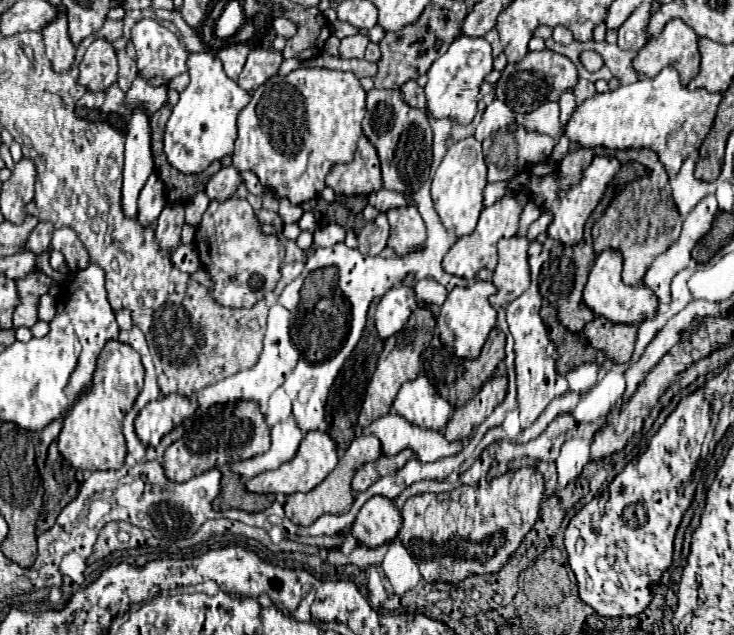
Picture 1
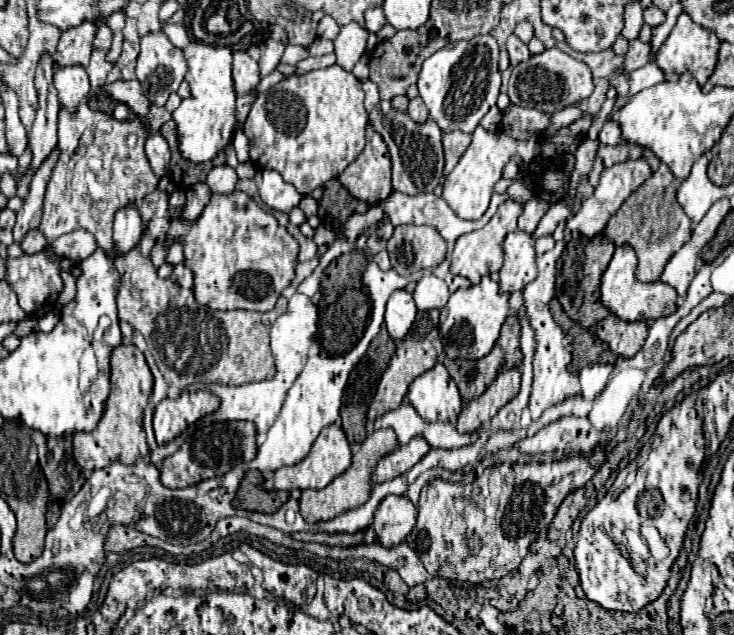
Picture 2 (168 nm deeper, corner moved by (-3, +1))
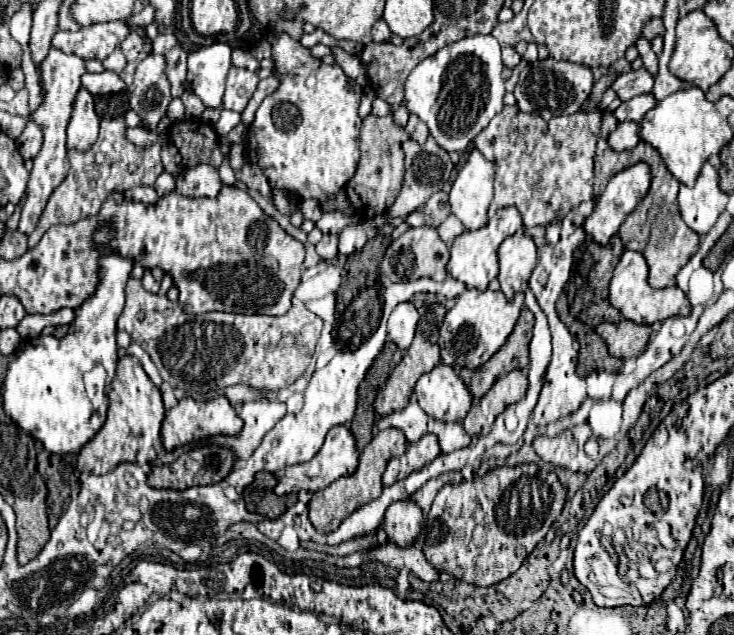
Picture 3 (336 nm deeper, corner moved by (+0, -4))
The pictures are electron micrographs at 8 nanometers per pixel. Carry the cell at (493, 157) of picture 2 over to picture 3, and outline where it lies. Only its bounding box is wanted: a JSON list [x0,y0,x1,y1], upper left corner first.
[450,149,494,229]

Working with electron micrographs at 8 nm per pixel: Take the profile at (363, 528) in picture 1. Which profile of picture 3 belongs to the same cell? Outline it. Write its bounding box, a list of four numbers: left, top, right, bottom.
[382,499,424,547]

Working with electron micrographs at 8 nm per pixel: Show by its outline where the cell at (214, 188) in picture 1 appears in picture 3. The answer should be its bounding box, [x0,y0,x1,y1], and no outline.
[176,165,222,197]

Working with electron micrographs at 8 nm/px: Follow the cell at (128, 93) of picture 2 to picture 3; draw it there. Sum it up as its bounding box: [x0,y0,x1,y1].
[82,71,128,95]

